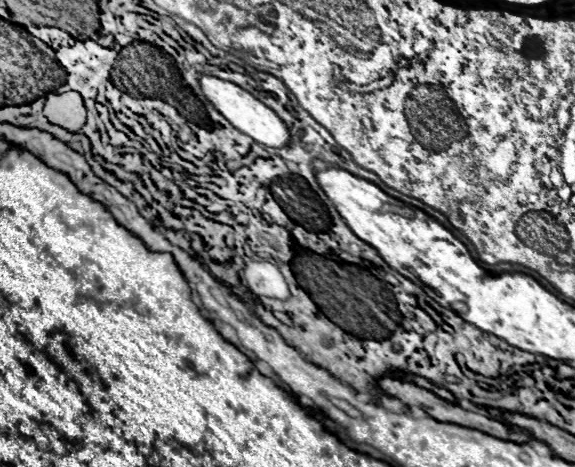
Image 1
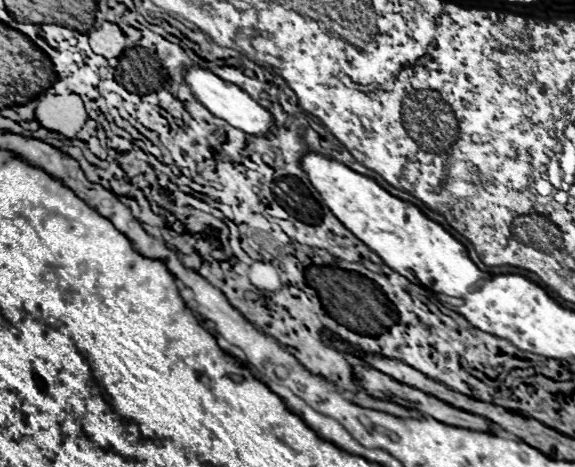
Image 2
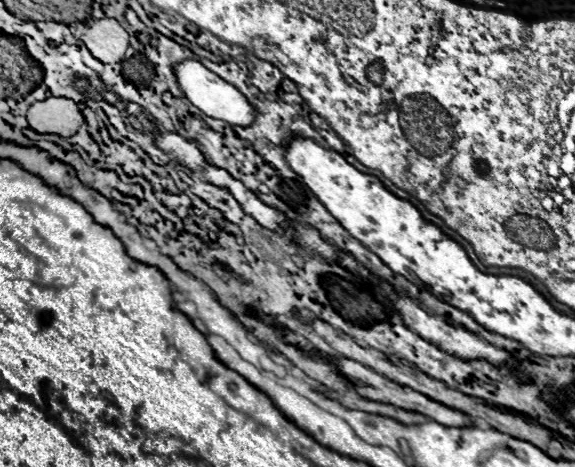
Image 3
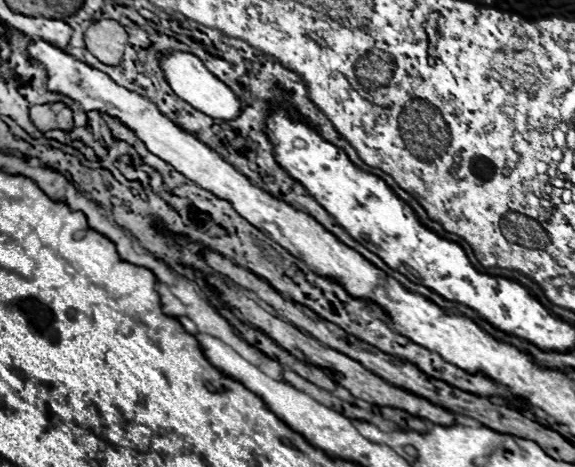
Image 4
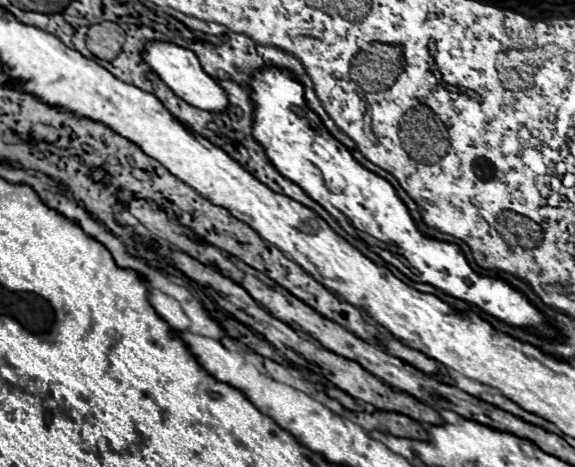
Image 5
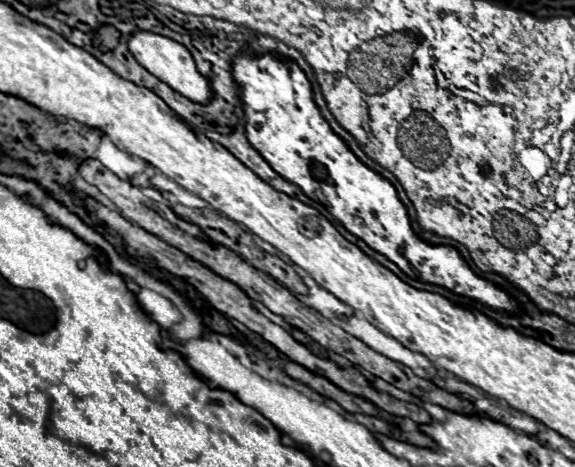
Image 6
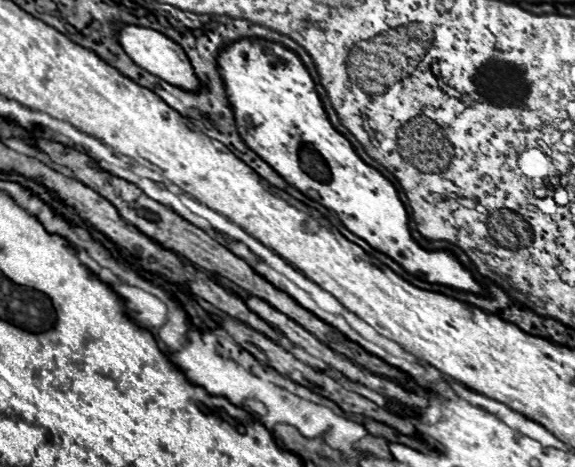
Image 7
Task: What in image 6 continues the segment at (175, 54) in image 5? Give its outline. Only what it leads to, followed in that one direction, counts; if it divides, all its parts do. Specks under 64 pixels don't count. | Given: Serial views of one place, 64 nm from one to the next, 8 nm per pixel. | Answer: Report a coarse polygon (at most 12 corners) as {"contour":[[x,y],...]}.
{"contour":[[138,32],[134,58],[196,104],[212,100],[210,82],[186,46]]}

